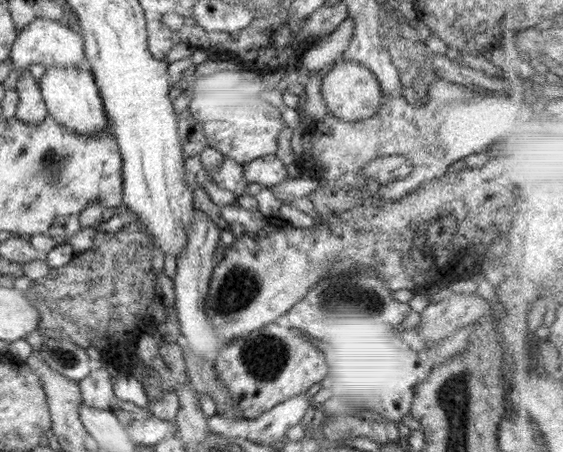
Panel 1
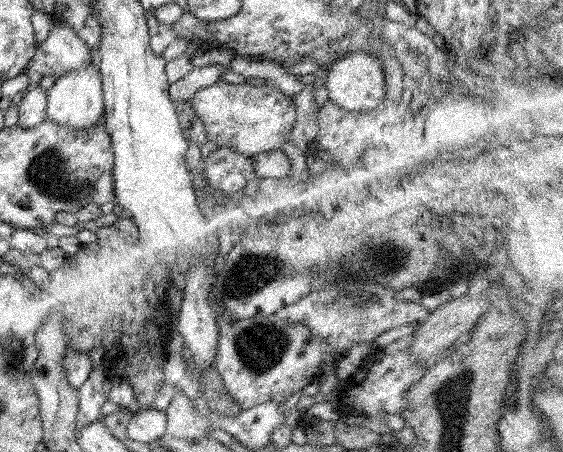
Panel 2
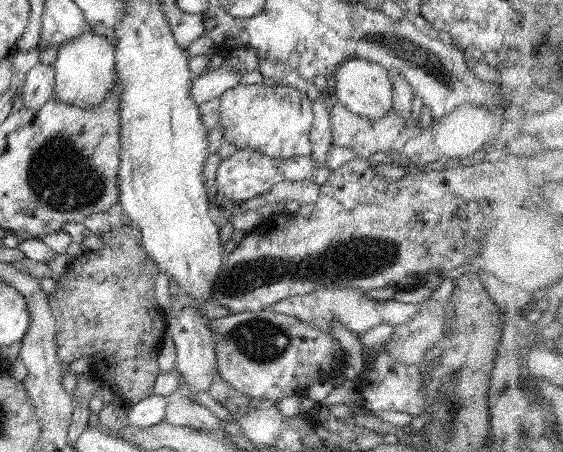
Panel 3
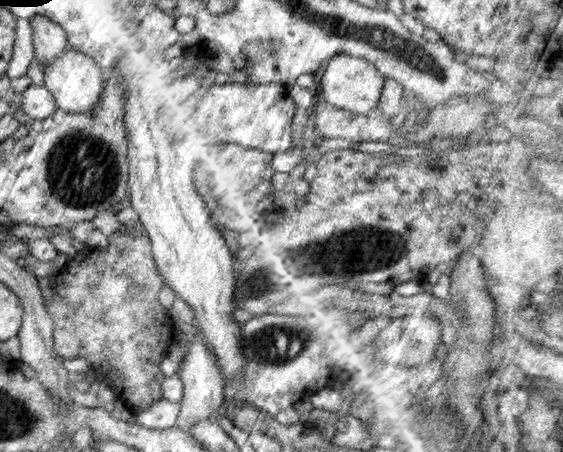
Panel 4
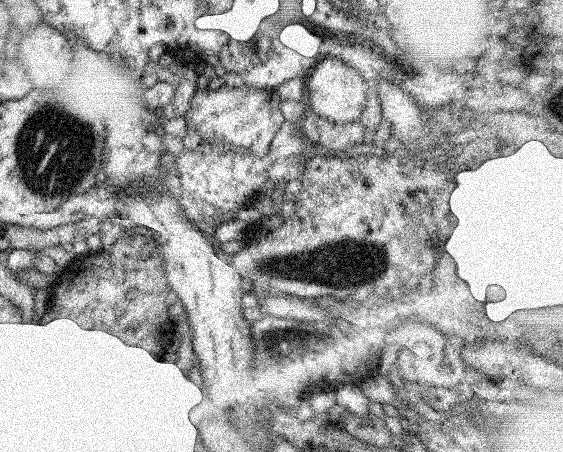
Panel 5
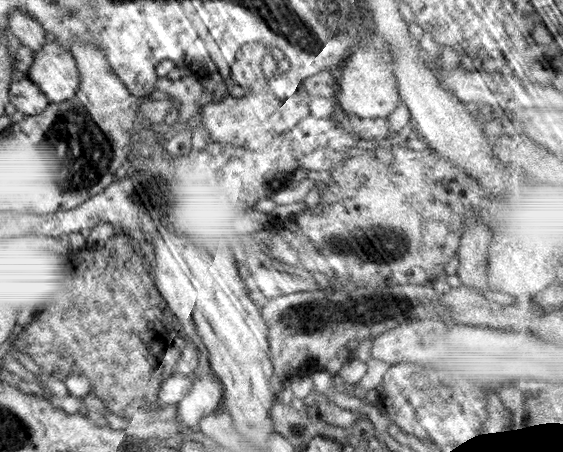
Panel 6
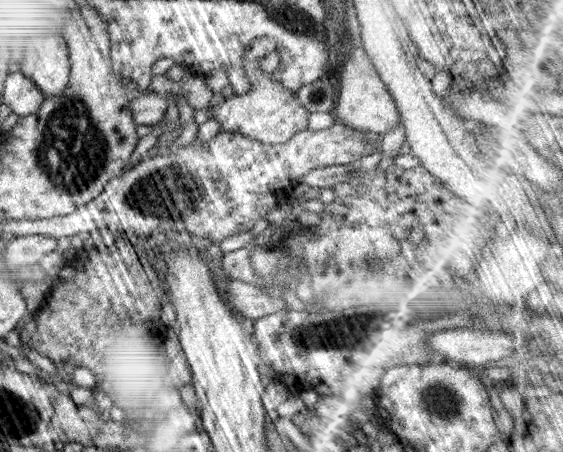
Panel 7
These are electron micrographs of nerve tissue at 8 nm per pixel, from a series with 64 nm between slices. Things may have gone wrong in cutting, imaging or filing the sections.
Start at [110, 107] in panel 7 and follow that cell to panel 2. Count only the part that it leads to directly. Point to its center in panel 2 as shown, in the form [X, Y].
[31, 173]

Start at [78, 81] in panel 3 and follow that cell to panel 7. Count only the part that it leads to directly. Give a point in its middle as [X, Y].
[46, 63]

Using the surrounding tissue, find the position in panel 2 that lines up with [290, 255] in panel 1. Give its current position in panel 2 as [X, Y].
[300, 246]

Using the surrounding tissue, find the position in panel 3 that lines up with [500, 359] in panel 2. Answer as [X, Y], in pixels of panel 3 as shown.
[485, 349]

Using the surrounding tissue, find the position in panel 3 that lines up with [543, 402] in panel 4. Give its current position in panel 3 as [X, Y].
[544, 401]

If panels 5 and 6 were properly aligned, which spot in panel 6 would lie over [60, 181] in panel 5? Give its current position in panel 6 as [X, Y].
[84, 185]

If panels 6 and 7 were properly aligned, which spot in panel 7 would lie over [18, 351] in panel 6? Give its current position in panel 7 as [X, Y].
[25, 341]

